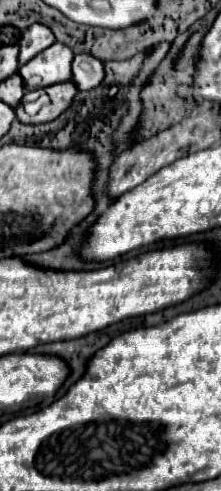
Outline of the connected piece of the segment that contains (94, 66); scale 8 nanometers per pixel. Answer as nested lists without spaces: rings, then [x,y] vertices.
[[[77,54],[73,60],[73,82],[79,90],[91,90],[105,78],[105,64],[91,54]]]

